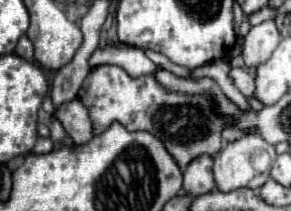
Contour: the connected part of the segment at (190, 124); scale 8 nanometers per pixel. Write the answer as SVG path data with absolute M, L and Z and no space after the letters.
M101 65L89 71L77 99L89 109L95 135L105 131L113 121L123 123L129 131L143 129L155 133L181 167L201 153L215 155L221 149L225 119L215 113L213 101L207 95L181 95L165 91L153 75L133 79L117 65Z

